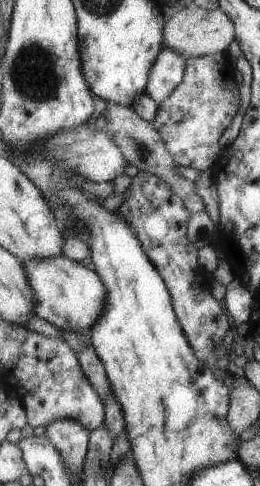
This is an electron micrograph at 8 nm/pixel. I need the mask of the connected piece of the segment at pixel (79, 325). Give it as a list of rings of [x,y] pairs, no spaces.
[[[65,256],[51,259],[29,259],[22,261],[25,273],[29,273],[29,281],[36,294],[37,316],[45,319],[59,330],[75,333],[89,332],[97,321],[101,321],[101,313],[105,313],[105,301],[108,300],[109,289],[101,275],[95,269],[88,269],[79,261]]]

